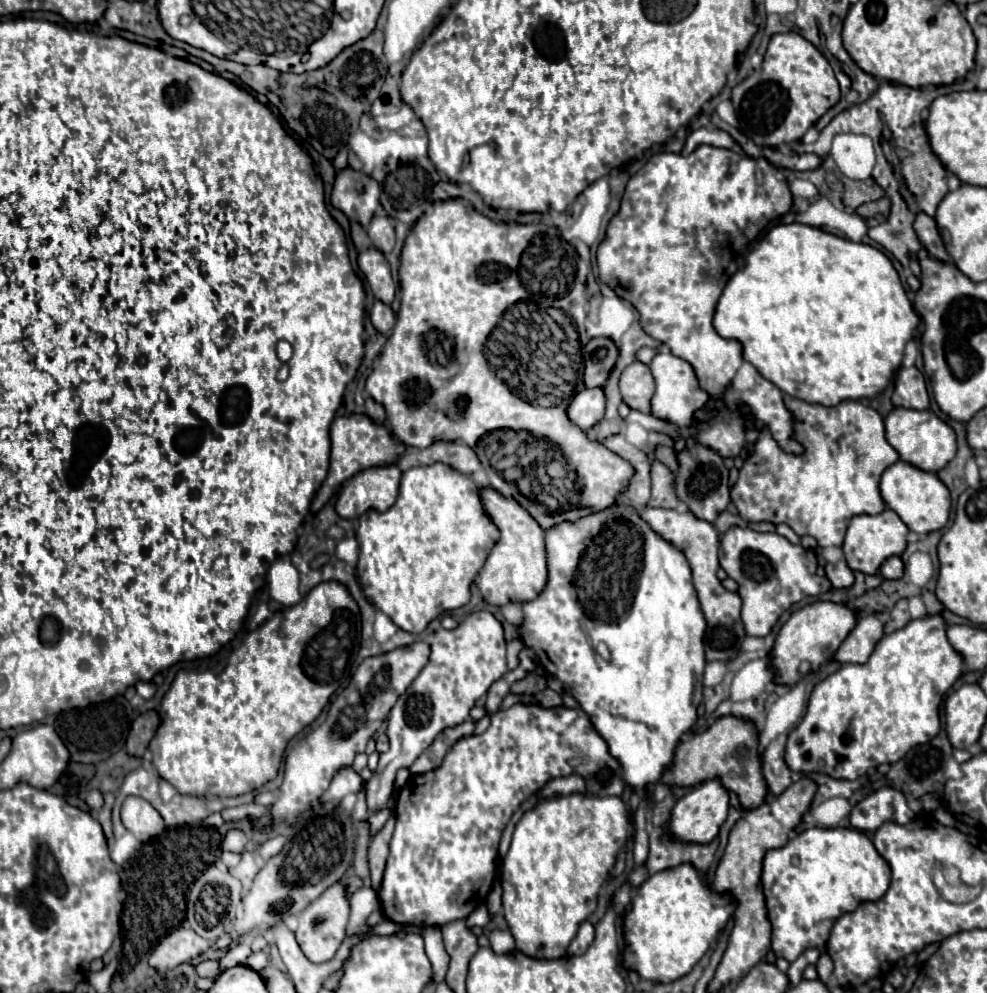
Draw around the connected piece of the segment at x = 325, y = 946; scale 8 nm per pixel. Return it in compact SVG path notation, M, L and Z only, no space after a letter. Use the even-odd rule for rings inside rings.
M334 884L330 886L316 902L312 902L298 918L298 930L296 930L296 942L302 948L304 956L310 962L328 962L334 958L338 946L342 944L344 936L346 936L346 924L348 924L348 914L350 914L350 906L348 900L344 896L344 888L342 884ZM316 920L320 920L316 924Z

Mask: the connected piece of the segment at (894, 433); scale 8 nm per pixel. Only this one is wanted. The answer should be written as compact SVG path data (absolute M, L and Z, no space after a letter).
M894 408L886 416L884 426L886 426L886 440L900 454L900 460L924 472L938 472L956 454L954 430L944 420L934 416L930 410L920 412L920 410L908 410L908 408Z

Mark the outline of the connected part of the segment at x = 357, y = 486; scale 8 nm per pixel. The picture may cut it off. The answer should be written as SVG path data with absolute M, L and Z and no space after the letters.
M398 466L368 468L352 476L340 490L336 500L336 512L342 518L358 518L366 510L386 512L398 496L402 472Z

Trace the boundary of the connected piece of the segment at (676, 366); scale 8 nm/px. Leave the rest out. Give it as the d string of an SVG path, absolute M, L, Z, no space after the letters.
M658 352L650 362L652 376L656 380L656 394L652 398L652 414L658 418L666 418L674 424L678 424L682 430L692 424L694 410L702 408L708 400L708 394L704 394L698 386L698 378L688 362L674 356L672 352Z

